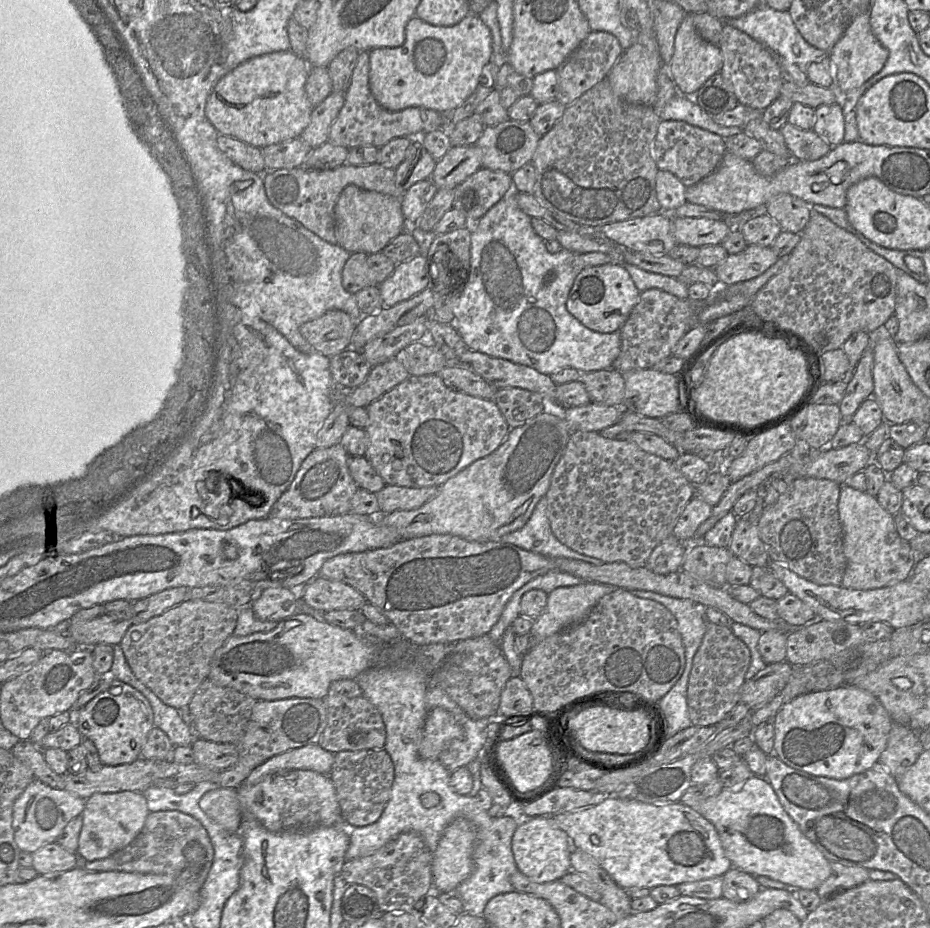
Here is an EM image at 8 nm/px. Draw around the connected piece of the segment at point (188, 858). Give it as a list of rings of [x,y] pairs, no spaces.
[[[179,811],[150,812],[138,836],[124,848],[104,859],[87,861],[88,871],[123,871],[173,877],[192,892],[200,892],[214,859],[208,832],[192,816]]]

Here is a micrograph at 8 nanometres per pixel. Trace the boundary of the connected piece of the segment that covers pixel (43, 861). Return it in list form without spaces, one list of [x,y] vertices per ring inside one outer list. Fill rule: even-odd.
[[[58,842],[39,848],[32,857],[33,868],[39,875],[72,870],[77,862],[77,853],[65,849]]]

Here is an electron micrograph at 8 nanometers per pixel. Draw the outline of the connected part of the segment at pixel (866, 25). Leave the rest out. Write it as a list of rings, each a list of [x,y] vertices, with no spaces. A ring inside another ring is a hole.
[[[870,12],[858,15],[850,23],[843,36],[829,51],[827,57],[831,61],[834,70],[834,88],[841,93],[862,86],[881,71],[887,61],[888,50],[876,39],[872,32]]]

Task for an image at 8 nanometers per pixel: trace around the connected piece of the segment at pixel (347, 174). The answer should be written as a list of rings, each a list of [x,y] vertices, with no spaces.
[[[380,163],[371,165],[343,164],[334,169],[292,169],[268,170],[262,174],[264,188],[269,202],[285,215],[297,220],[324,241],[337,244],[335,235],[335,206],[343,189],[355,185],[367,191],[375,191],[402,200],[404,192],[395,179],[395,170]]]

